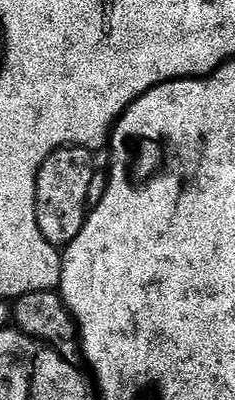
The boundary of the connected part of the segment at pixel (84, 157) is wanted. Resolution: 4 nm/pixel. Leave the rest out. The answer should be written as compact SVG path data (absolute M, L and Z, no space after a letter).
M61 147L46 159L39 170L35 190L37 225L43 236L57 249L72 243L87 220L89 183L97 172L94 166L91 167L91 159L92 152L85 147Z

